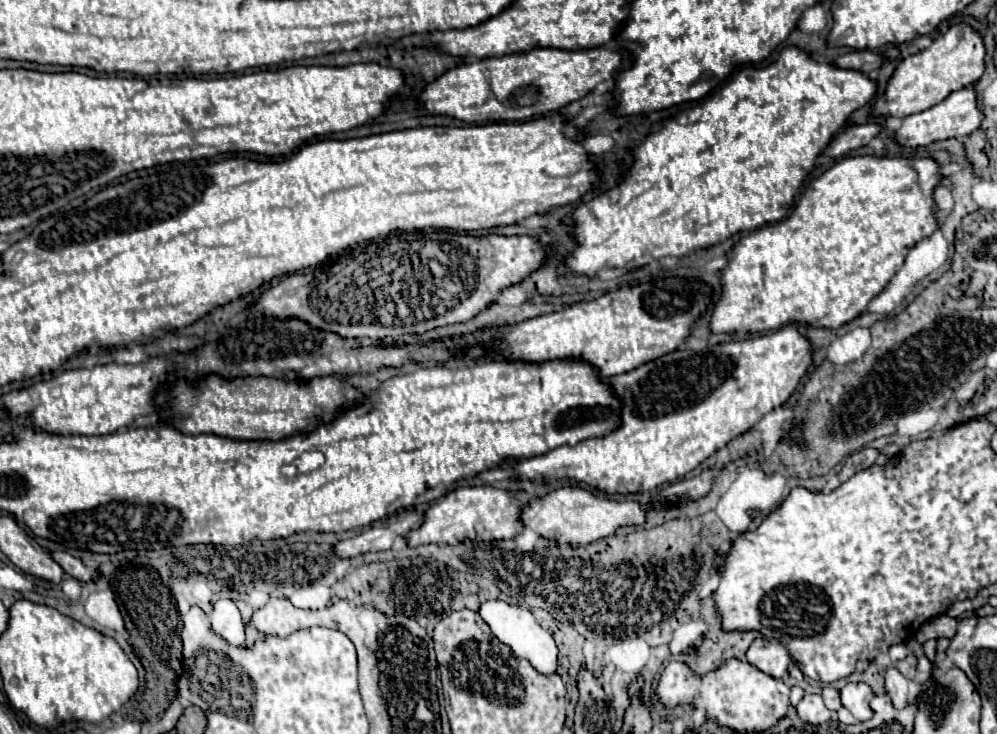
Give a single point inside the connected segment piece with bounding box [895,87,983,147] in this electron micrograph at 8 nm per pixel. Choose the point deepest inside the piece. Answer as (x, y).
(958, 115)

